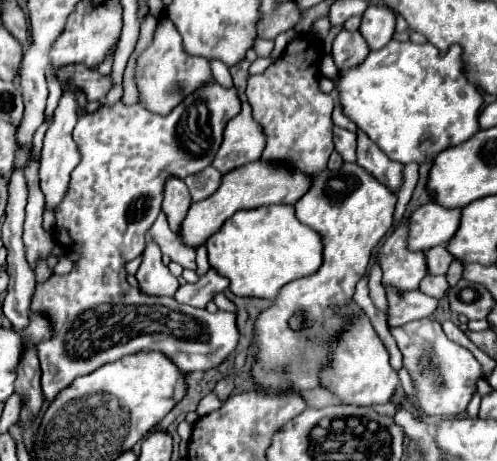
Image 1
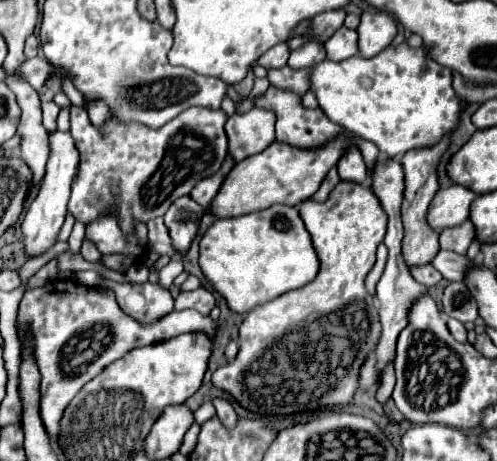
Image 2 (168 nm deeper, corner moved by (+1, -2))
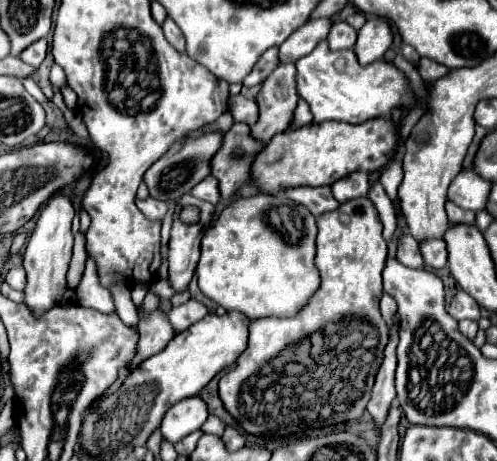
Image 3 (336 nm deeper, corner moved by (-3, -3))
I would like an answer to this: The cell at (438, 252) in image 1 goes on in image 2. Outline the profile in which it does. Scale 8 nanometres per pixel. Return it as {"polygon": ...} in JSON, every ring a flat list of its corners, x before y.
{"polygon":[[465,220,459,226,443,228,439,242,441,242,441,248,445,248,445,250,453,250,457,254,467,254,467,248,473,238,475,238,475,226,471,220]]}

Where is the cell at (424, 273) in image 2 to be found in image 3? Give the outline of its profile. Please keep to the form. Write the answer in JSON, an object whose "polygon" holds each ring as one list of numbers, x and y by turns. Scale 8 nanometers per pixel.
{"polygon":[[405,233,403,239,399,239,397,261,401,261,403,265,409,265,411,269,425,269,425,261,419,253,419,243,409,233]]}

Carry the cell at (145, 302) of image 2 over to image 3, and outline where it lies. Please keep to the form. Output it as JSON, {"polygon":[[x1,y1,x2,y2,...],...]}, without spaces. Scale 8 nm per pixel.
{"polygon":[[137,307,139,313,139,343,137,343,137,357,133,359,131,367,139,365,143,359,151,357,153,353,159,353,175,335,173,325,169,323,169,317,163,309,155,309,151,313,145,313,141,307]]}

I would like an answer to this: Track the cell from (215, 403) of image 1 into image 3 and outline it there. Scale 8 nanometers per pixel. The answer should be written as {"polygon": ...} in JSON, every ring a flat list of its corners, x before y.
{"polygon":[[209,415,207,417,207,421,205,421,205,425,201,427,205,433,213,433,213,435,223,435,223,429,225,429,225,425,223,425,223,421,219,419,219,417,215,417,215,415]]}

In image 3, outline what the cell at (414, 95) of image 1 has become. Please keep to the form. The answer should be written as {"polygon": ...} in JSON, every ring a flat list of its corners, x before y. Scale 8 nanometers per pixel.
{"polygon":[[321,41,309,55,301,57,297,63,297,93,309,103,313,121,345,121,345,123,365,123,369,119,391,119,393,109,409,113,417,105,417,95,405,77,389,61,375,61,371,65,359,65,355,53,331,51,327,41]]}

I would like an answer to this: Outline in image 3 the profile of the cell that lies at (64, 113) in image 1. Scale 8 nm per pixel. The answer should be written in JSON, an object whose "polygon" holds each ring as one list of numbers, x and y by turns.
{"polygon":[[57,191,39,211,39,217,35,221,35,227,29,235,25,253,23,253,23,267,27,271,27,287,25,287,25,303,41,315,49,307,57,305,67,289,67,269,71,261,71,249,73,249,73,235,71,235,71,219,75,215,73,205,69,203,69,197,63,197,61,191]]}

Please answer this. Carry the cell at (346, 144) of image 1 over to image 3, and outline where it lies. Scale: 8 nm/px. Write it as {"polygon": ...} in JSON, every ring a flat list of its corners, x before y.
{"polygon":[[355,171,355,173,339,179,331,189,339,203,345,203,355,197,365,197,367,189,369,189,369,175,365,171]]}

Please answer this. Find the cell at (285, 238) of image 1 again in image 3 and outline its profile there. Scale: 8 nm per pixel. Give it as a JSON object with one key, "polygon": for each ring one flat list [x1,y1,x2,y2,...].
{"polygon":[[257,193,247,199,237,199,221,211,215,225,207,229,201,239,201,259,197,265,199,289,229,313,239,311,249,321,261,317,291,317,319,289,319,271,313,263,315,235,315,217,303,205,283,195]]}

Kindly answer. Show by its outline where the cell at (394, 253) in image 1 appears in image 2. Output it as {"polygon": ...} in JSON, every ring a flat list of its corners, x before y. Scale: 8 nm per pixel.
{"polygon":[[445,134,441,138,441,144,437,142,435,146,427,148,415,148,411,152,405,152,401,158,401,166,405,172,405,192,403,192,403,206,401,206,401,216,403,216,403,226,405,226,405,240,403,240,403,256,407,266,413,264,429,264,433,256,439,252,439,232,429,228,427,224,427,208,439,190,439,180,437,180,437,164,445,150,451,144,451,136]]}

